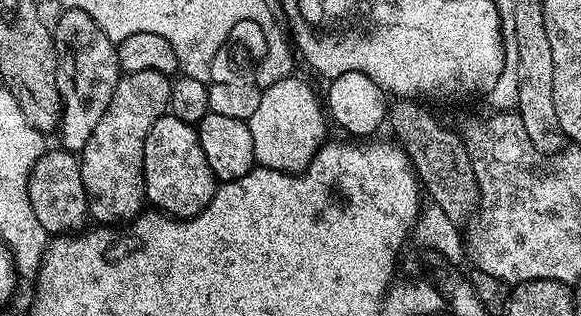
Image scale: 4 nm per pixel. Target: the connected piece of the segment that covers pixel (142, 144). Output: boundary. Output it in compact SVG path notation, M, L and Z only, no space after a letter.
M162 72L124 74L118 88L114 88L114 100L110 100L110 108L106 108L106 116L98 120L98 128L94 128L90 140L86 140L83 150L79 151L88 213L99 225L123 227L132 219L140 217L145 209L146 136L150 128L154 128L154 120L169 113L171 87L172 78Z

